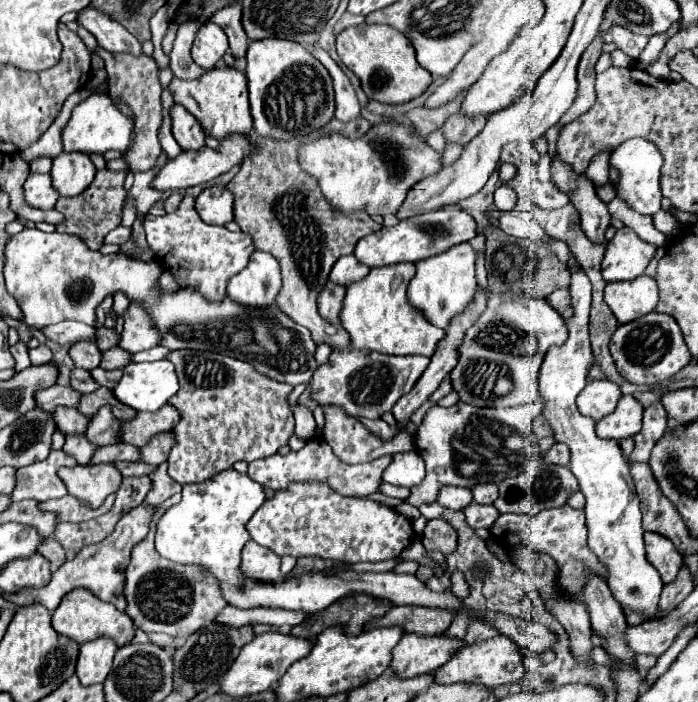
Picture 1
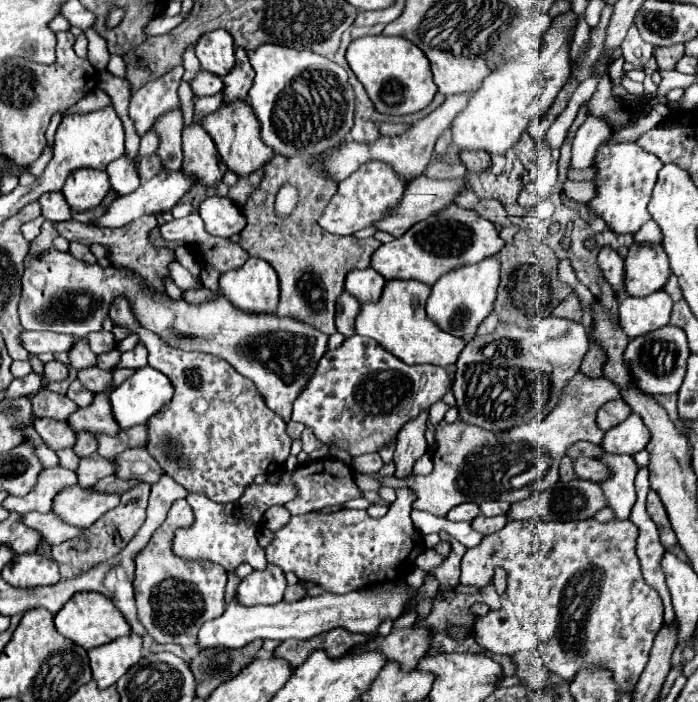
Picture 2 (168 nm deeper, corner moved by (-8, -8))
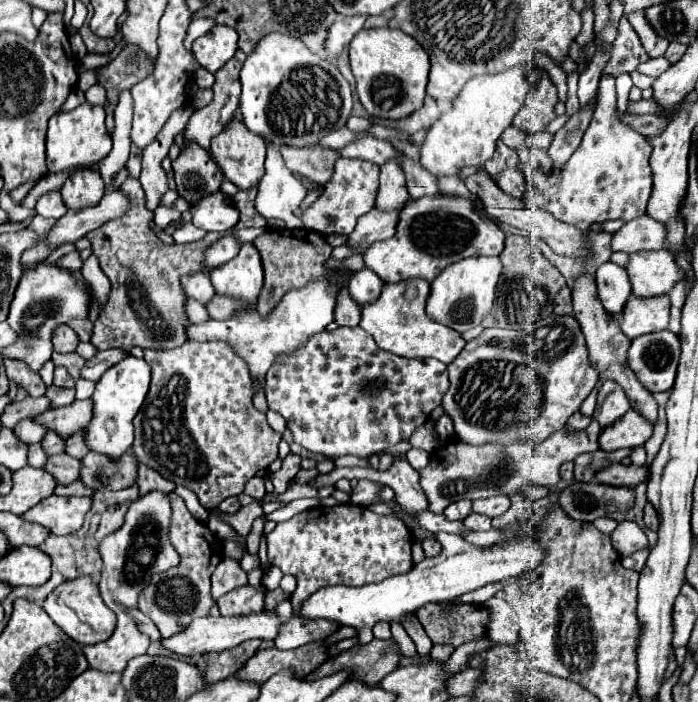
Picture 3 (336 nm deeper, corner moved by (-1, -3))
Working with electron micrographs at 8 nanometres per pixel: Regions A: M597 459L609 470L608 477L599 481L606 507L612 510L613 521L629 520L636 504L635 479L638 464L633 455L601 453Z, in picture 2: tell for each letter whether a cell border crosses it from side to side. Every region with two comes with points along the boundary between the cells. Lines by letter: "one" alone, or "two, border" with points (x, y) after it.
A: one

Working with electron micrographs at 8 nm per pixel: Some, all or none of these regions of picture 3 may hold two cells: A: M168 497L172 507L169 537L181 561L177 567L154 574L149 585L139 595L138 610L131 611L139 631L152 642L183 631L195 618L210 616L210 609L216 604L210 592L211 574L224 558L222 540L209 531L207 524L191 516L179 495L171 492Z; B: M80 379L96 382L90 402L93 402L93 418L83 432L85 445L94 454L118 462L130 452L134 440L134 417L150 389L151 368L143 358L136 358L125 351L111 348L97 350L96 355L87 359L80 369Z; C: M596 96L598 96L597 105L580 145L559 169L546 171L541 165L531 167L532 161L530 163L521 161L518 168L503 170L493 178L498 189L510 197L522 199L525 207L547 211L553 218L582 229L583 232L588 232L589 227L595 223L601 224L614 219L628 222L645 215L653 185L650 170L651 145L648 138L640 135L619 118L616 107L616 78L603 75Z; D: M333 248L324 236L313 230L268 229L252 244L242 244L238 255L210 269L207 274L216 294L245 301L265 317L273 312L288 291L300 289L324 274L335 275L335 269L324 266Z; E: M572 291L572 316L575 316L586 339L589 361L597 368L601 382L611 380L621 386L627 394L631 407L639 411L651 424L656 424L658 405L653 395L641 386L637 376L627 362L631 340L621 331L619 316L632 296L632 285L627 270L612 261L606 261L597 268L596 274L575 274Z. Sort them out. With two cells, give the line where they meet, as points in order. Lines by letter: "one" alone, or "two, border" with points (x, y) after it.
A: two, border (138, 610), (152, 620), (159, 631), (160, 637)
B: two, border (126, 354), (111, 366), (95, 381)
C: two, border (518, 168), (524, 178), (525, 185), (525, 192), (522, 198)
D: two, border (252, 243), (260, 254), (263, 271), (263, 283), (255, 307)
E: two, border (594, 275), (597, 298), (601, 306), (612, 317), (618, 317)

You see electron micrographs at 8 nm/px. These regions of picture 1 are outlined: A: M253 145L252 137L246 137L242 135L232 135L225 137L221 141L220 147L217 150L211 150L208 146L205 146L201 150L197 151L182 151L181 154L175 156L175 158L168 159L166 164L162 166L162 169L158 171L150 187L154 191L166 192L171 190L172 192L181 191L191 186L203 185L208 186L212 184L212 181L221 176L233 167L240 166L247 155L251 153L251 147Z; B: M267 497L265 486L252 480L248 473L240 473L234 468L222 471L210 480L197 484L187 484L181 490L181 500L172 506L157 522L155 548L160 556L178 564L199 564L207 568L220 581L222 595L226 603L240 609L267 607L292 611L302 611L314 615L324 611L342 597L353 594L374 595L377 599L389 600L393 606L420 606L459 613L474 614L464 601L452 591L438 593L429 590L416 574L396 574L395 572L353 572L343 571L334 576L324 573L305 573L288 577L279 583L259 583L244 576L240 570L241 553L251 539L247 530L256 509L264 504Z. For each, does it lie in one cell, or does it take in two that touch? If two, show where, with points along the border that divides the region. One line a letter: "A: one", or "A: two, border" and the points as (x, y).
A: one
B: one

